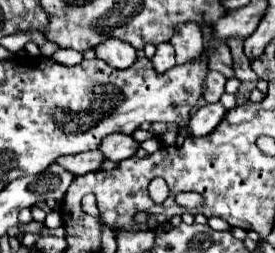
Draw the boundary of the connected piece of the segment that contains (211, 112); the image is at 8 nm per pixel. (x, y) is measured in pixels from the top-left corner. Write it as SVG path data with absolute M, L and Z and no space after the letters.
M217 102L217 104L205 104L201 106L189 120L187 124L187 132L191 132L191 136L207 136L225 116L225 108Z

